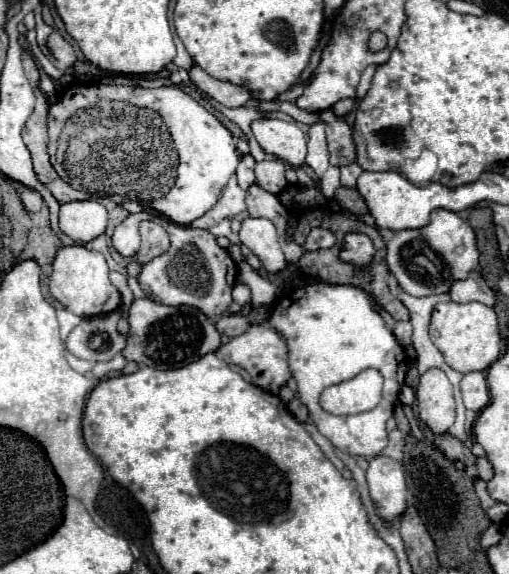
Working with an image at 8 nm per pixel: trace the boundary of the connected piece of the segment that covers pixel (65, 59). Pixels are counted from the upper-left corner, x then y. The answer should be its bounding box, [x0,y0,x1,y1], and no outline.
[47,29,75,69]

